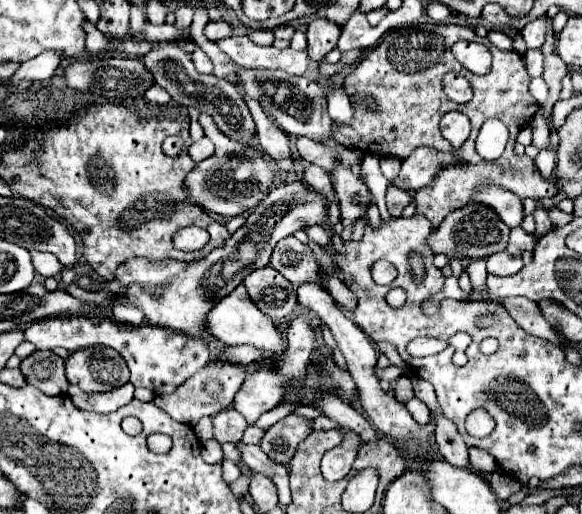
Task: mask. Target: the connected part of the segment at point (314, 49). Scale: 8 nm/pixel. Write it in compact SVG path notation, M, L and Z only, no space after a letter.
M325 18L313 20L307 28L307 42L309 42L307 54L309 54L309 58L317 60L317 62L323 60L337 46L339 34L341 34L341 28L337 24L331 24Z

